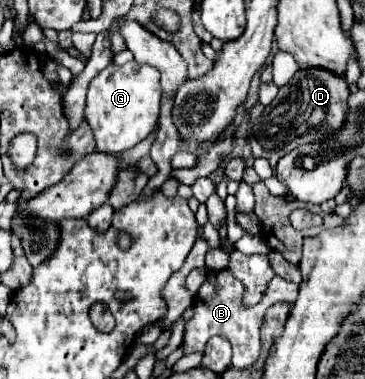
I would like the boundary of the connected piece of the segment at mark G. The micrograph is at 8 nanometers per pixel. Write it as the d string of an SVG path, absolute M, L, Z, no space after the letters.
M137 61L125 65L107 65L91 83L87 91L85 119L93 131L97 151L121 155L143 141L159 119L159 71Z

